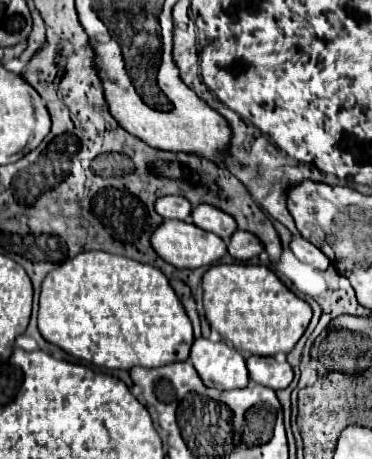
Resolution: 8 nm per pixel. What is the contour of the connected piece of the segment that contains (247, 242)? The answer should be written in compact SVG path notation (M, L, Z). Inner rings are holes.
M236 231L228 245L228 253L240 261L252 259L252 257L260 255L262 251L264 251L262 241L254 233L248 233L248 231Z

